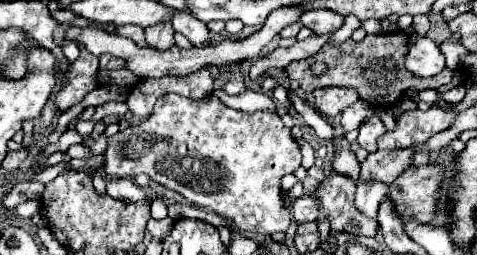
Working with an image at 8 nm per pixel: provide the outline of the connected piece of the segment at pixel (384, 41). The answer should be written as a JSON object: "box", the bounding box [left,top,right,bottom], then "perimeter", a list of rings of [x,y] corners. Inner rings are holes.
{"box":[285,30,453,106],"perimeter":[[[401,30],[389,32],[389,34],[369,34],[359,44],[351,38],[345,40],[343,44],[325,44],[315,56],[299,60],[299,62],[291,62],[285,70],[287,70],[287,76],[291,80],[297,80],[305,92],[313,92],[317,88],[329,88],[329,86],[351,86],[351,88],[359,90],[361,100],[373,104],[383,98],[383,104],[387,104],[387,106],[393,106],[401,98],[401,94],[407,92],[409,88],[437,90],[439,86],[449,84],[453,78],[453,70],[449,70],[449,68],[445,68],[441,74],[437,74],[433,78],[419,78],[419,76],[411,74],[405,66],[401,66]],[[317,60],[321,60],[329,66],[329,72],[319,78],[311,76],[311,70],[309,70],[309,66]]]}

